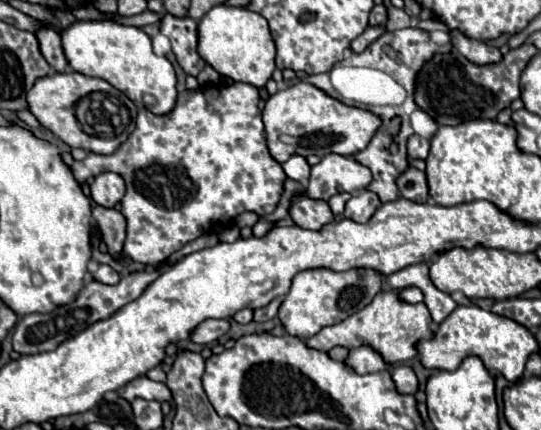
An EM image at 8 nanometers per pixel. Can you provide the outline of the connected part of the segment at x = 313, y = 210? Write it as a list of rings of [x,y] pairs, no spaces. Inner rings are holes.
[[[303,193],[303,195],[293,197],[291,219],[295,221],[295,225],[299,225],[303,229],[319,231],[323,225],[331,223],[335,217],[325,201],[313,201],[313,199],[305,197],[305,193]]]

